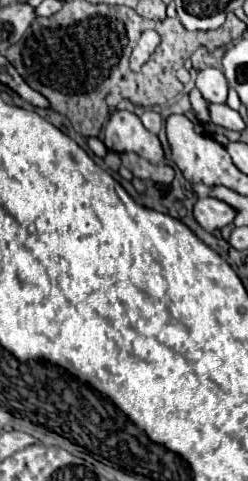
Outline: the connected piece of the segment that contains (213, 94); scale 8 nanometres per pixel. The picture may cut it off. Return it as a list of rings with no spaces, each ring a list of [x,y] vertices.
[[[204,68],[204,70],[200,70],[198,78],[196,78],[196,88],[202,92],[202,96],[208,102],[226,104],[228,82],[226,82],[224,72],[220,68]]]

